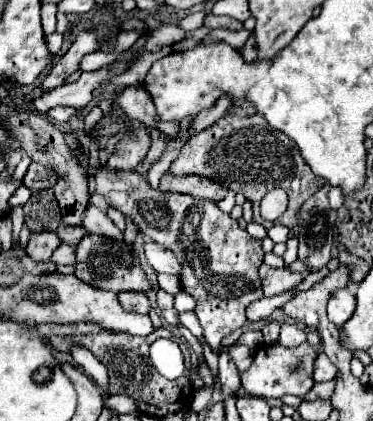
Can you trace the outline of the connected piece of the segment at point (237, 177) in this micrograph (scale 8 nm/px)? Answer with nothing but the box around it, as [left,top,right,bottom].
[169,114,325,228]

